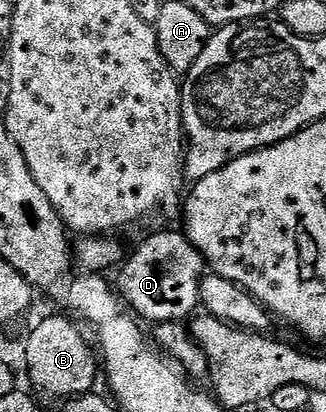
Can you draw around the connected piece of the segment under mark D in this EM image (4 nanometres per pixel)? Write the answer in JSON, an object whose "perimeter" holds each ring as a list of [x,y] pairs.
{"perimeter":[[[183,231],[156,232],[153,236],[146,237],[133,252],[131,249],[127,253],[126,259],[119,265],[119,272],[119,299],[127,307],[129,304],[144,320],[153,320],[156,324],[168,326],[173,322],[187,321],[200,308],[200,287],[202,286],[202,278],[206,274],[206,265],[204,256],[188,241],[188,237],[184,235]]]}

